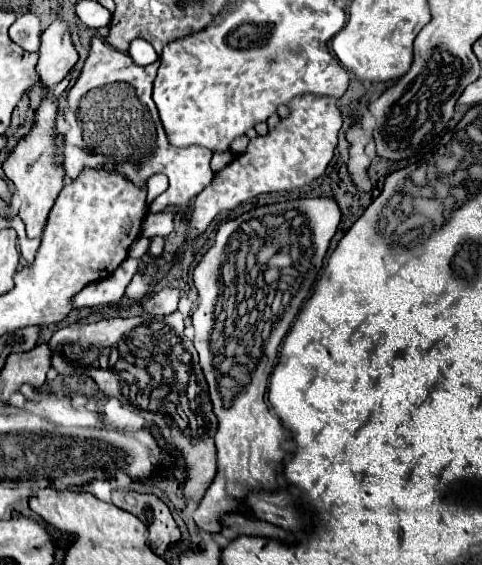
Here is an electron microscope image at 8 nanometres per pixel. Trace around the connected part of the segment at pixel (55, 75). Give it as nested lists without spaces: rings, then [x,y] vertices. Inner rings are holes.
[[[55,20],[41,34],[41,50],[37,62],[39,84],[43,88],[57,86],[69,74],[75,62],[77,62],[77,50],[67,32],[67,24]]]

